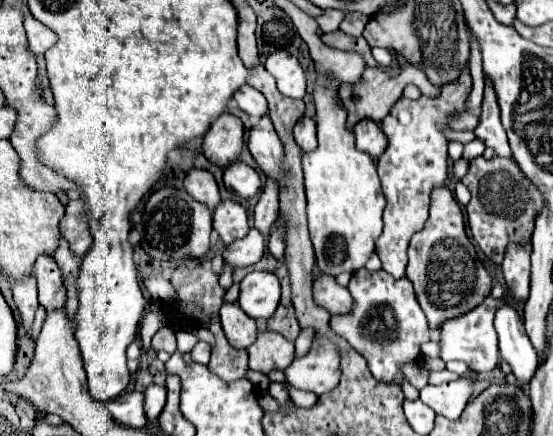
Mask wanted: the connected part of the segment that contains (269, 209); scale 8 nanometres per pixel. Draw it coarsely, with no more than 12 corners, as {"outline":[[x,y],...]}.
{"outline":[[268,179],[254,209],[254,227],[264,237],[278,213],[278,187]]}

